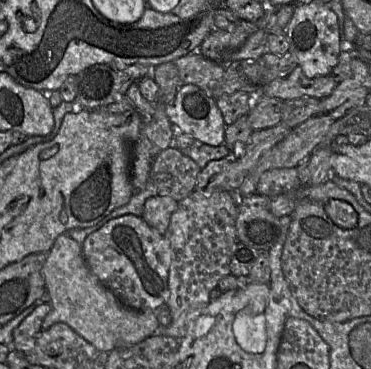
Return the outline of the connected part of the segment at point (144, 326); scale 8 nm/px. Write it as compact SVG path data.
M67 234L60 235L46 253L43 276L45 290L50 295L49 304L53 311L57 313L58 322L68 325L100 351L108 353L113 350L127 349L159 331L160 324L155 312L152 310L138 311L123 305L91 272L83 257L81 244Z

